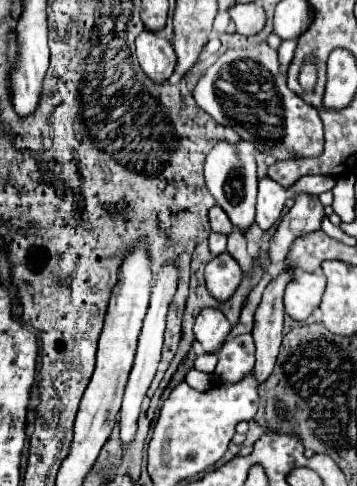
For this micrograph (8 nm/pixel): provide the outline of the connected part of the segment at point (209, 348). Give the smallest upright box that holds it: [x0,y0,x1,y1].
[195,308,231,354]

